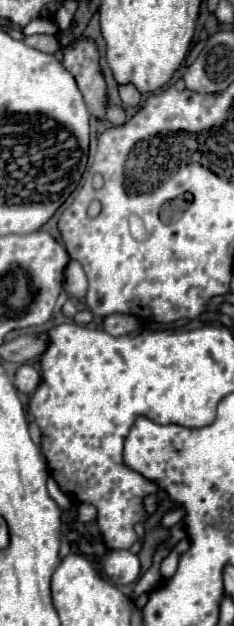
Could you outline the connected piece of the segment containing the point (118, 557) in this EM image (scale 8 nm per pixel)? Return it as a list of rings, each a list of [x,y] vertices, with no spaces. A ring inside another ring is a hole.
[[[111,550],[103,560],[105,574],[113,584],[131,584],[139,578],[139,558],[129,550]]]

